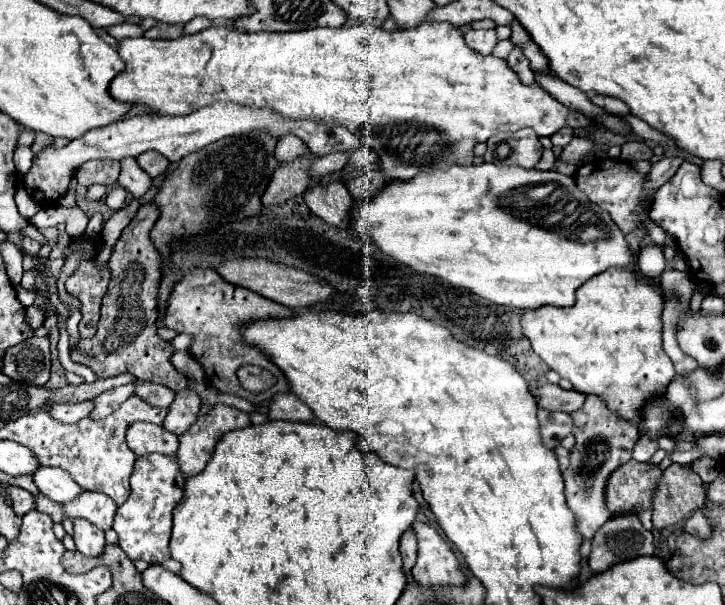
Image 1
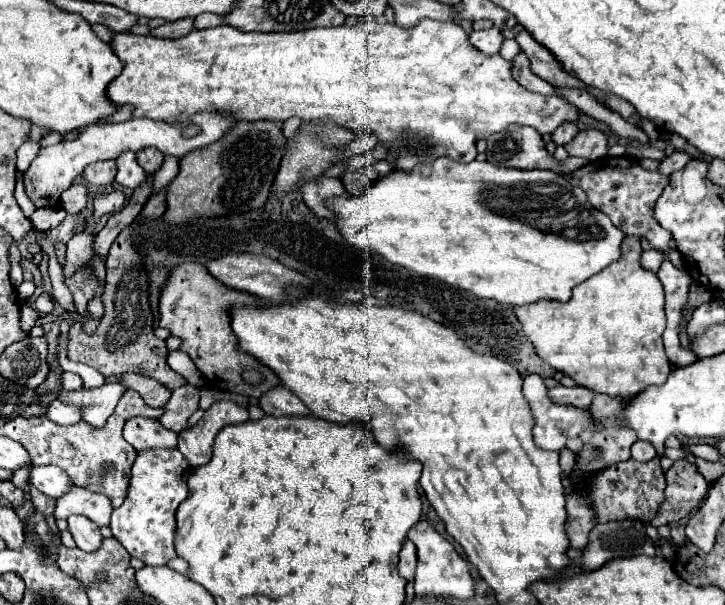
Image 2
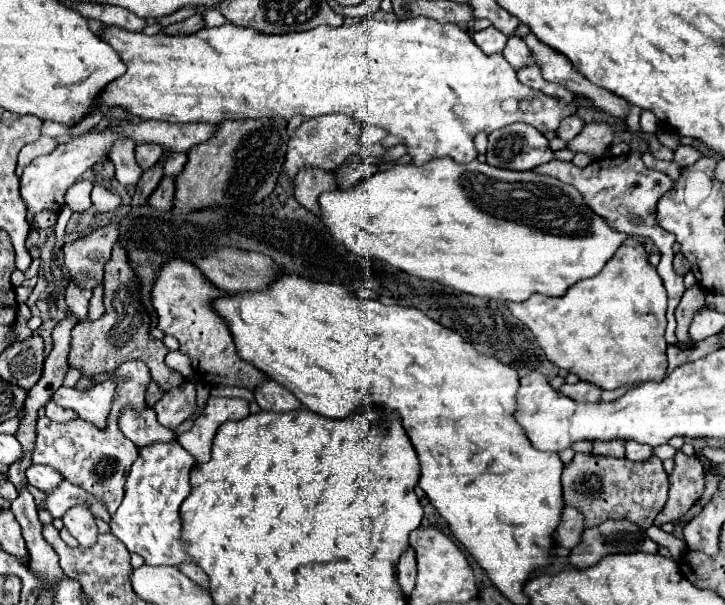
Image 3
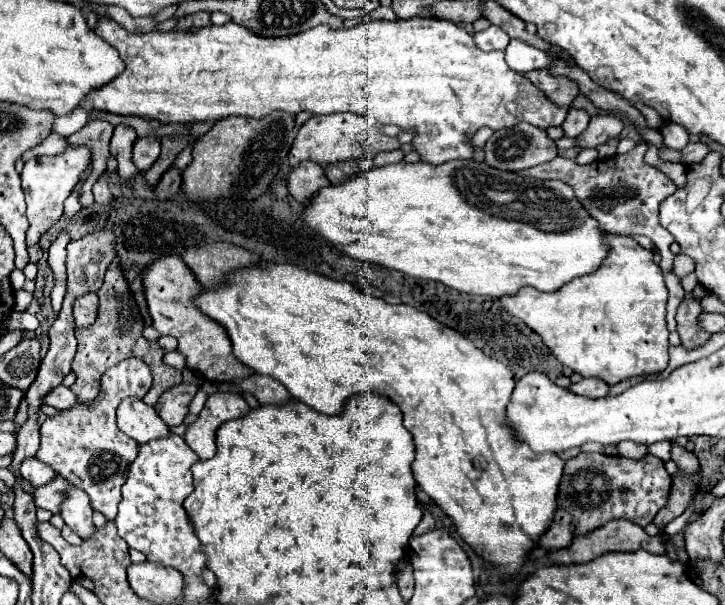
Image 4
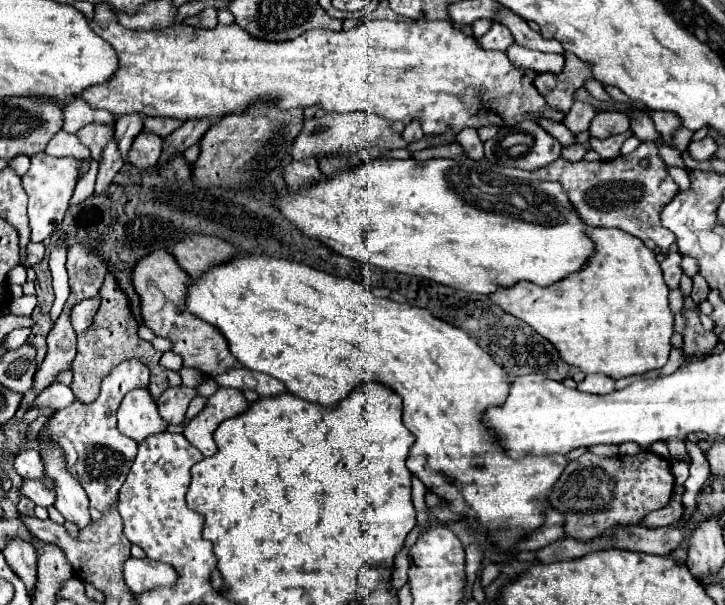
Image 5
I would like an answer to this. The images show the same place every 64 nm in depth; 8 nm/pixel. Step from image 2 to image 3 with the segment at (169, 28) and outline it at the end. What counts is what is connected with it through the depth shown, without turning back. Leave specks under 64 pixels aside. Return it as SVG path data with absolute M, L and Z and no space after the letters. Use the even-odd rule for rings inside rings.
M194 14L182 22L176 22L176 24L170 24L166 26L162 32L164 34L170 34L170 36L176 36L176 34L194 34L198 32L200 28L204 28L204 20L200 14Z

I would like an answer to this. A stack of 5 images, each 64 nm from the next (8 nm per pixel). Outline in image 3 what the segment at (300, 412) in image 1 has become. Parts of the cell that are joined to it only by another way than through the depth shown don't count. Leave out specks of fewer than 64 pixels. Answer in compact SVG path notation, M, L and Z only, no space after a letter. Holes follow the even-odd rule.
M274 380L264 382L256 390L256 402L264 412L292 412L302 408L300 400Z

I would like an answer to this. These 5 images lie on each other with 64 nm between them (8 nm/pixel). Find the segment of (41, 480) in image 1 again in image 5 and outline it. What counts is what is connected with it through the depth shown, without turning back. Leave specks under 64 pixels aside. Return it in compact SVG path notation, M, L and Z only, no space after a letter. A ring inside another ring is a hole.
M20 452L14 458L14 468L22 478L32 478L32 480L40 480L46 476L44 470L44 462L40 458L38 452Z

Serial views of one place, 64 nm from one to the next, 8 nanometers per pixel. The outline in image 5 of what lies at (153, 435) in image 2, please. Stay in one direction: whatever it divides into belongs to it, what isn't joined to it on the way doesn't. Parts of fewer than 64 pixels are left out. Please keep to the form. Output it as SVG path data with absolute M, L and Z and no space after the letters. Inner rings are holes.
M146 388L132 390L128 392L128 396L124 396L118 408L118 430L124 436L142 442L152 434L164 432L166 426L168 424L164 424L164 420L160 418L158 408Z

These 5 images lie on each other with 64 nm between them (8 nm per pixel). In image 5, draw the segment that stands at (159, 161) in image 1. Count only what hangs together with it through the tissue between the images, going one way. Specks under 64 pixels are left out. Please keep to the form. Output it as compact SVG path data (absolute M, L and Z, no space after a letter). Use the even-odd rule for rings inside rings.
M140 132L128 152L130 164L136 168L152 168L156 166L162 150L162 138L150 132Z

